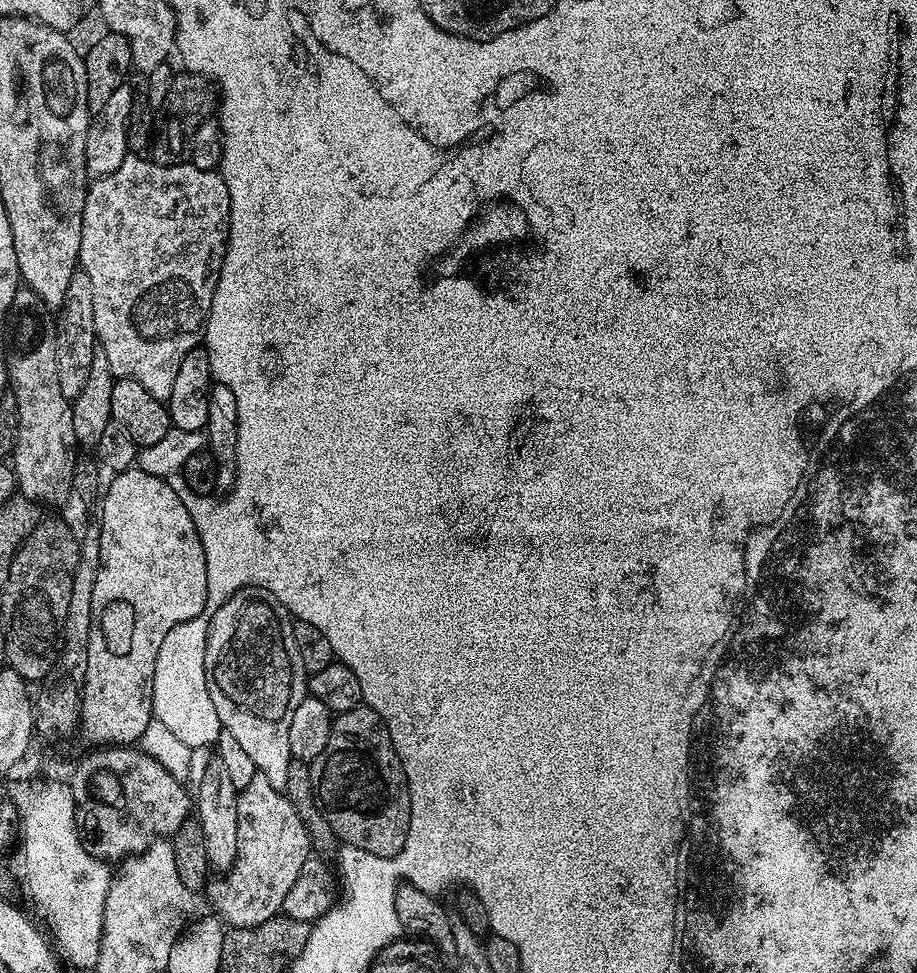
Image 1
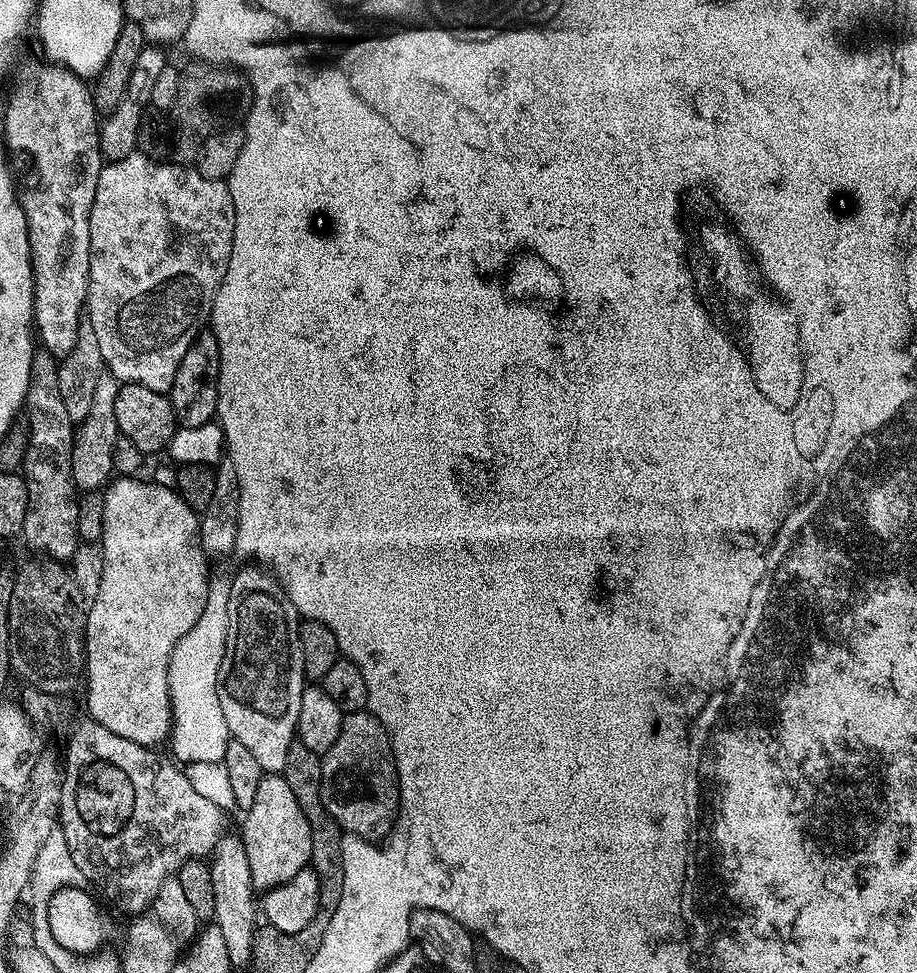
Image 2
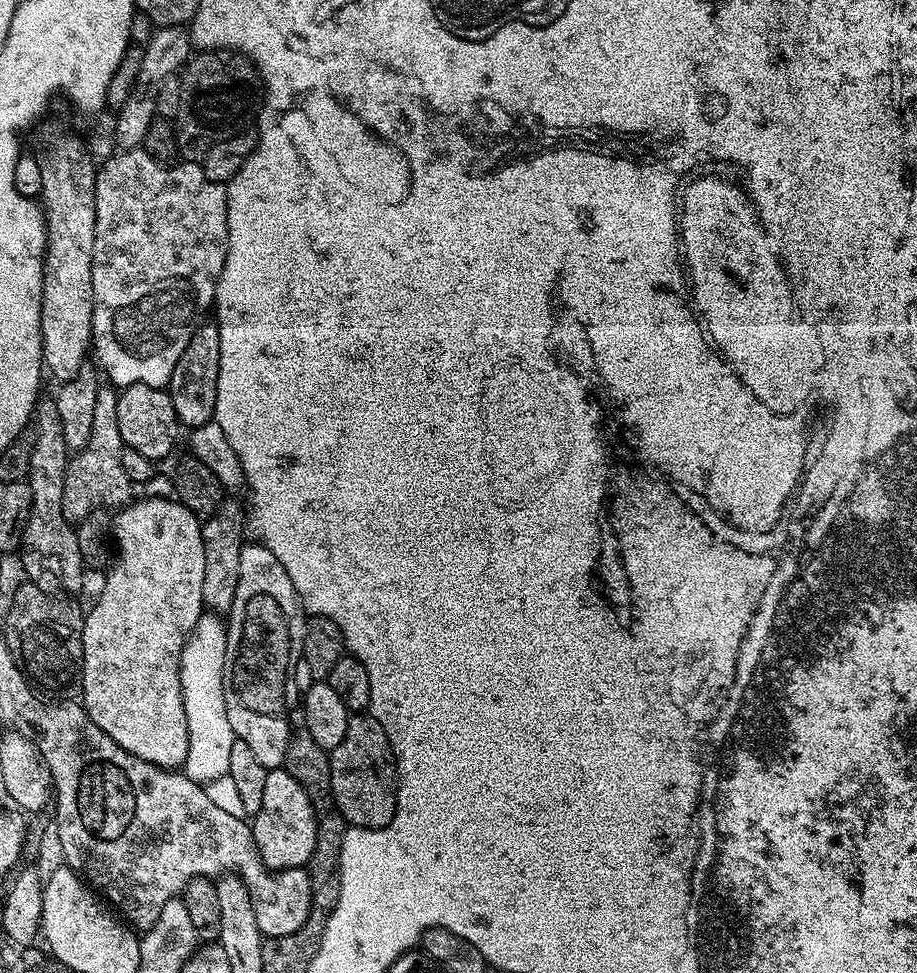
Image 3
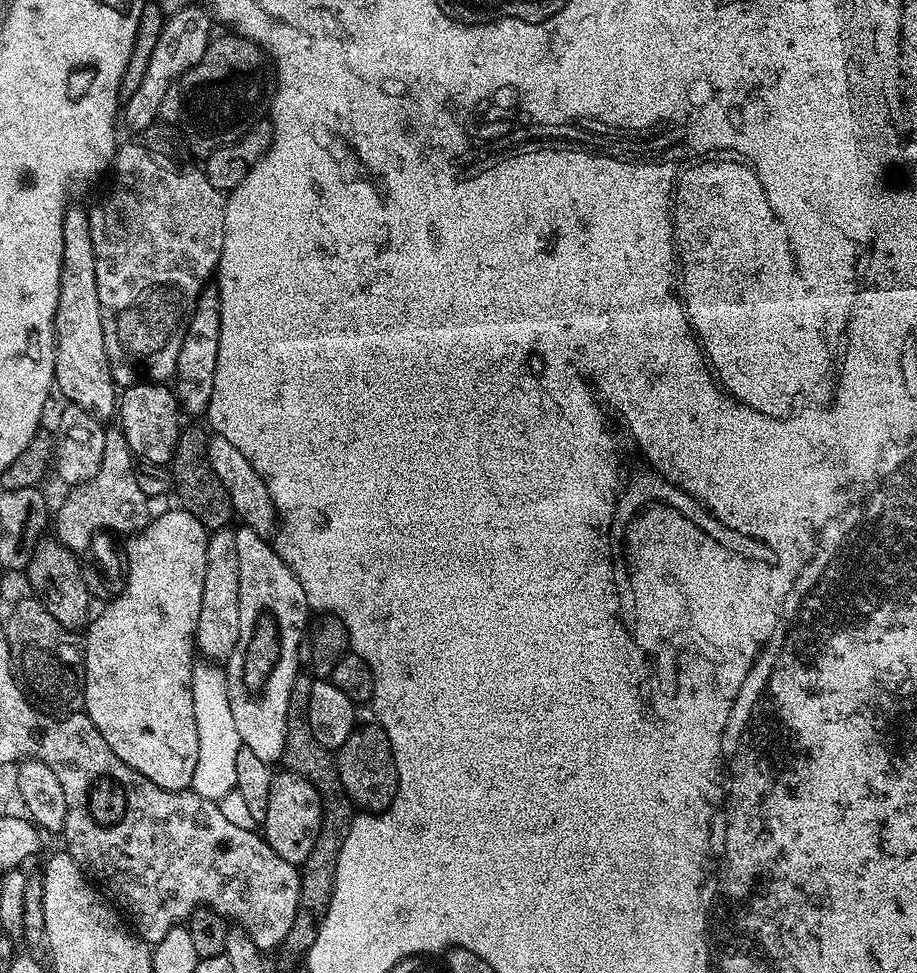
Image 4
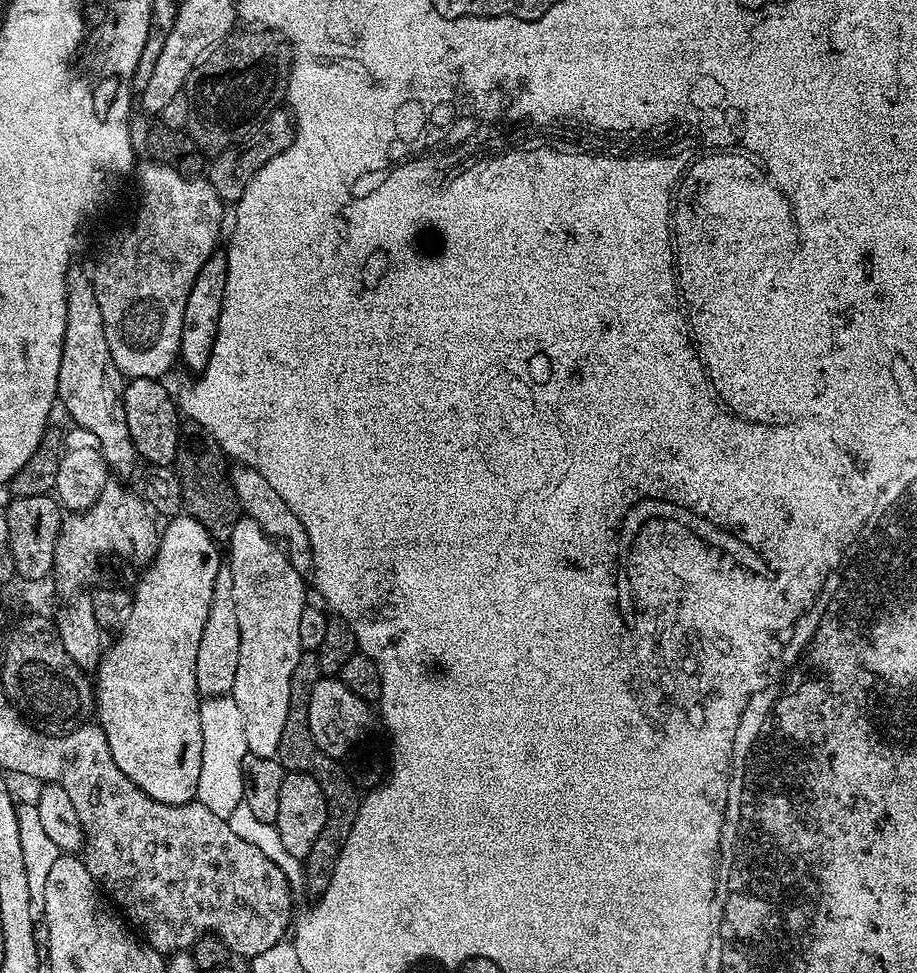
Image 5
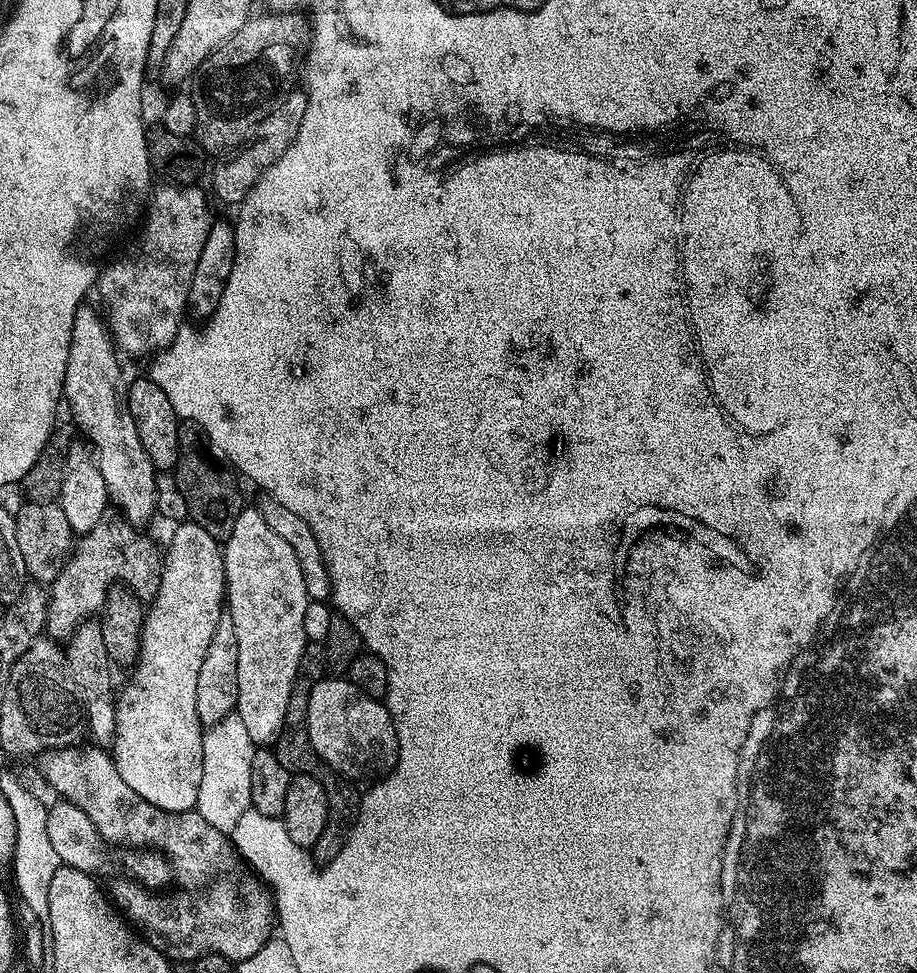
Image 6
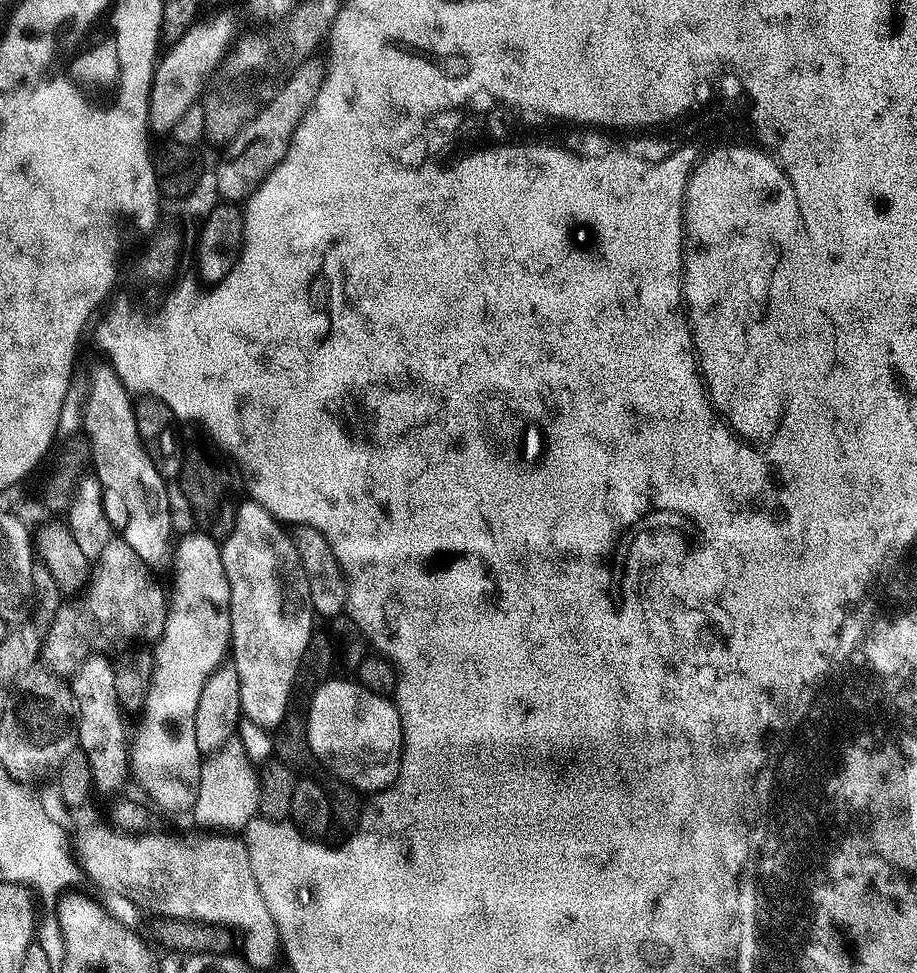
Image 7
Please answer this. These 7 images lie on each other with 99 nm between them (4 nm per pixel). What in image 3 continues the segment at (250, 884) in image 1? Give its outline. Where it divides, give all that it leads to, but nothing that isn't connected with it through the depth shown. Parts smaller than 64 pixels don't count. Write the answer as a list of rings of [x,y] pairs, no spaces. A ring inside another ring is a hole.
[[[284,767],[270,768],[266,774],[266,787],[262,793],[262,810],[251,817],[250,827],[252,837],[258,846],[258,854],[267,868],[279,870],[282,868],[304,868],[308,859],[314,854],[314,838],[316,837],[316,815],[312,799],[306,790]]]

